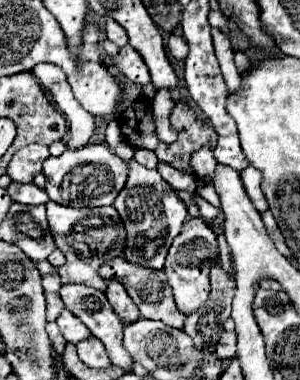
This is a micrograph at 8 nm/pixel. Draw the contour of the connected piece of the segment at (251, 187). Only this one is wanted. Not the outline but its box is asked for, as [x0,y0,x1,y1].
[240,166,268,214]

